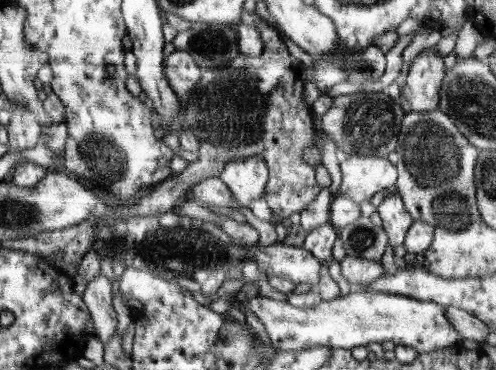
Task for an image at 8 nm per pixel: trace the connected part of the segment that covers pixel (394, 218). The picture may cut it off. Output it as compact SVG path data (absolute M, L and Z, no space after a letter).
M393 192L384 197L377 208L382 219L382 227L388 235L388 243L395 248L404 243L405 234L414 222L406 210L399 192Z

